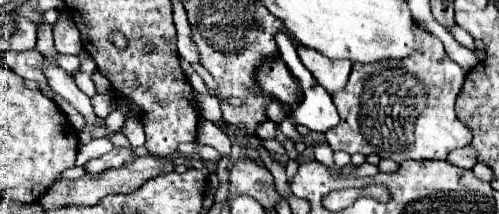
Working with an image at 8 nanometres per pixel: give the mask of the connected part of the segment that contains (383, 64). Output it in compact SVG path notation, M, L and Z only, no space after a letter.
M416 30L416 50L412 56L400 60L380 60L372 64L356 62L348 84L338 90L332 100L337 108L340 122L326 132L326 142L334 150L344 150L348 154L360 152L364 156L376 154L380 158L390 158L394 162L404 160L446 160L454 148L468 146L472 142L472 130L458 120L454 112L454 102L462 90L466 72L448 58L442 42L430 32Z

